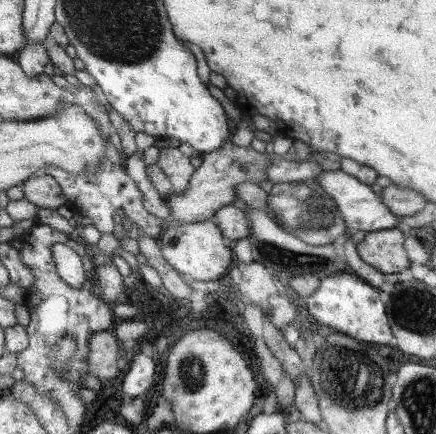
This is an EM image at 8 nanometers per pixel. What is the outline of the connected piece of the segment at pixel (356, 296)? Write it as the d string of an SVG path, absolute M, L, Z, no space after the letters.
M333 274L321 278L318 288L303 301L308 314L317 321L317 324L330 326L346 336L353 337L354 340L386 345L386 342L392 338L388 328L390 320L386 320L388 313L384 312L384 306L378 300L378 292L354 276Z

